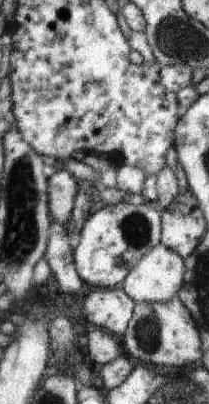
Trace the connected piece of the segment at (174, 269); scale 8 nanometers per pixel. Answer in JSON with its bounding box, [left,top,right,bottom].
[122,243,183,303]

